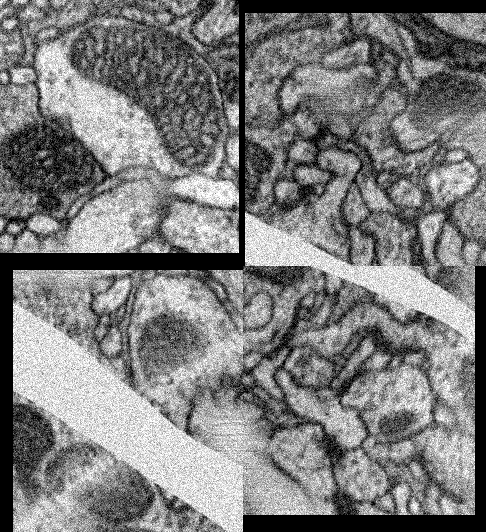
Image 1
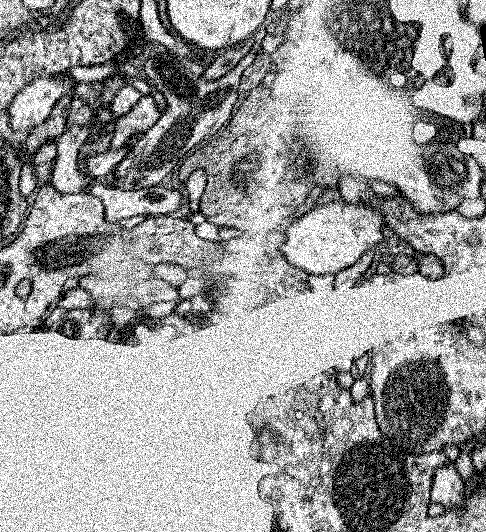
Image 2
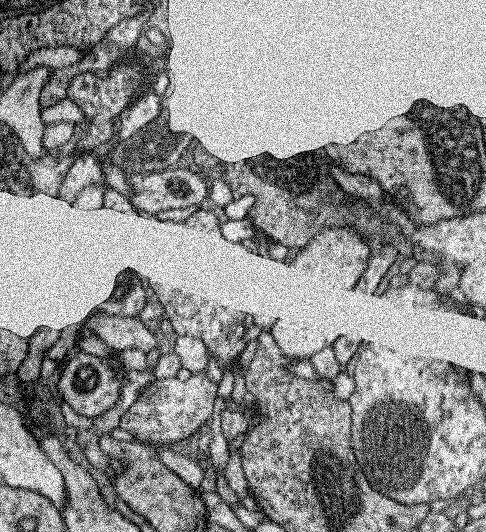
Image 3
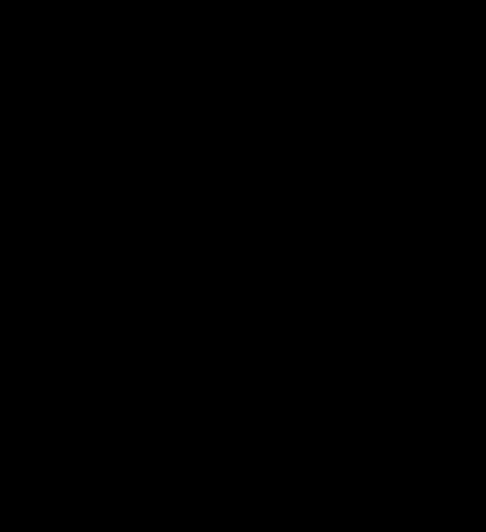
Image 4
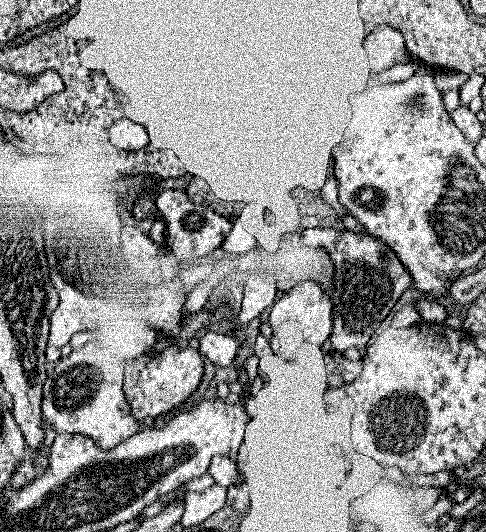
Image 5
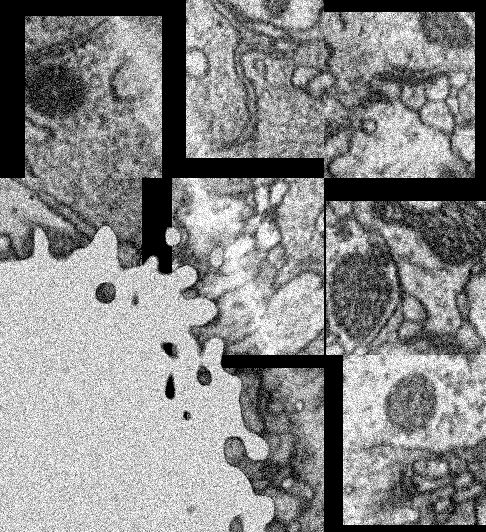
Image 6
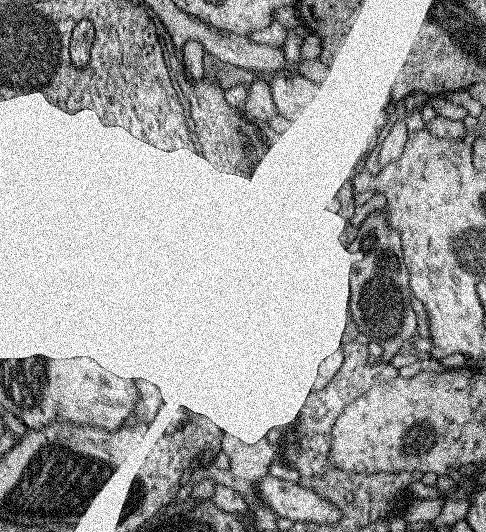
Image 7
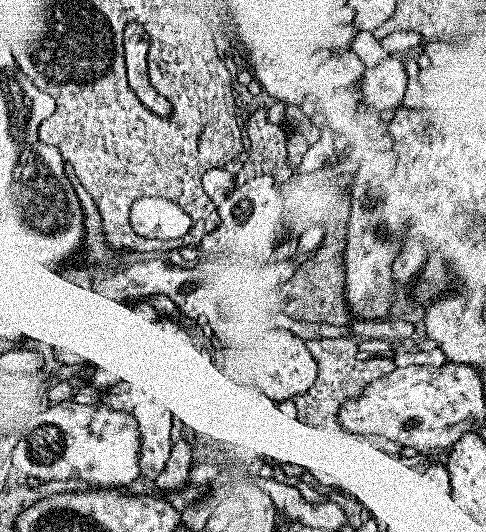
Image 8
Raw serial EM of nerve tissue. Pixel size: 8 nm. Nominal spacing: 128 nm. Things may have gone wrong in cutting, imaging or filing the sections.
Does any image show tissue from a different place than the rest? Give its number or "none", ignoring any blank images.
none

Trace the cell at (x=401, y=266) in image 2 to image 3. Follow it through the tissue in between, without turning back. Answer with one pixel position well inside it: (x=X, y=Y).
(x=426, y=275)

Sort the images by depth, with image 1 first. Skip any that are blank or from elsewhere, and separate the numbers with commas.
1, 2, 3, 5, 6, 7, 8

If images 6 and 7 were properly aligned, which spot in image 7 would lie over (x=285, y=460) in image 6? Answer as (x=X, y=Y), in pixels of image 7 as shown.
(x=263, y=446)

